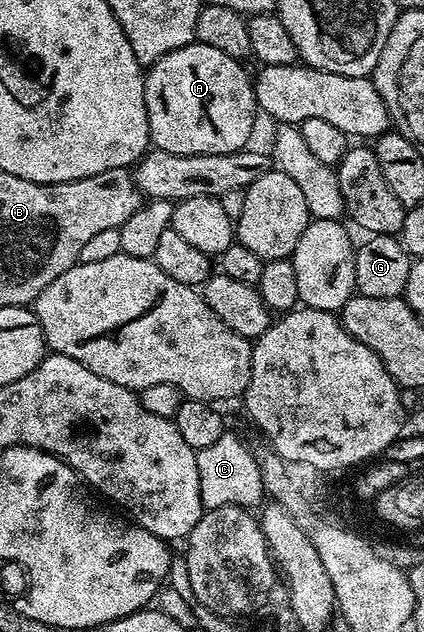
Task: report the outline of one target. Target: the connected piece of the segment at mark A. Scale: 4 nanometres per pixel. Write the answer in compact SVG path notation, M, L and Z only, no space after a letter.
M198 41L173 49L173 53L165 53L165 57L150 64L143 84L151 143L160 151L178 155L224 155L244 150L255 131L257 104L252 76L247 76L243 66L240 60L229 57L229 53L221 53L221 49Z

